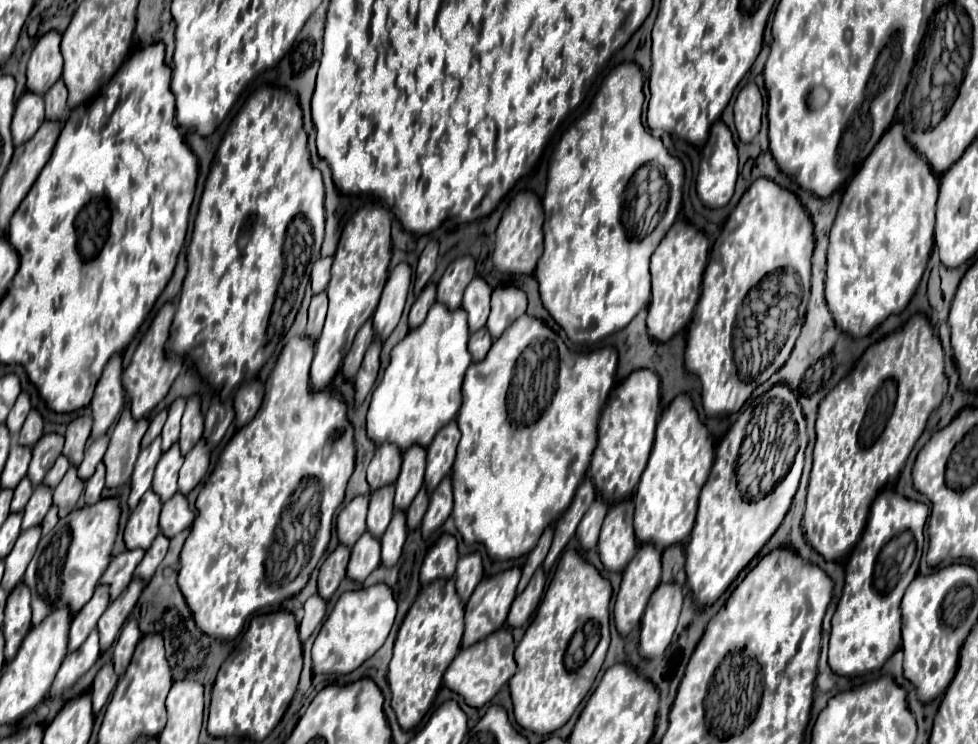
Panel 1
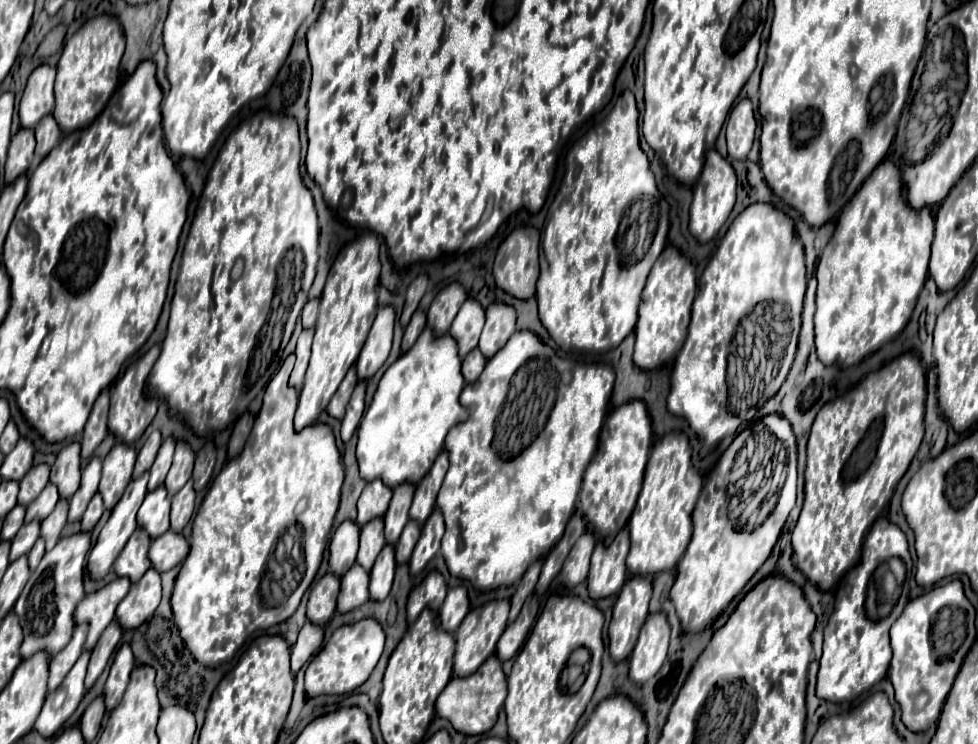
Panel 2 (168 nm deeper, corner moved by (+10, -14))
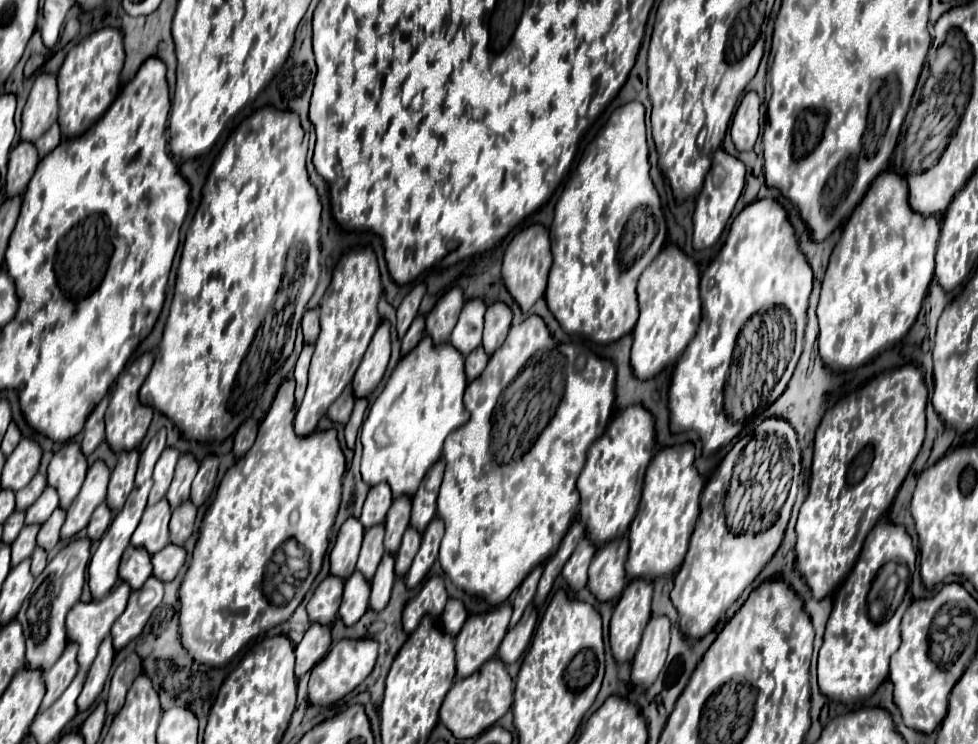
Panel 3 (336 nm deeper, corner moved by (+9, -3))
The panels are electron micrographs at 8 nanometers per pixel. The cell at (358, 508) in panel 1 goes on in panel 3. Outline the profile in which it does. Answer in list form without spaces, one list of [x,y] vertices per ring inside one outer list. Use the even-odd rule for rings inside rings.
[[[348,517],[336,537],[334,549],[330,551],[330,573],[342,579],[348,579],[356,569],[356,559],[360,551],[360,543],[364,537],[364,527],[356,517]]]

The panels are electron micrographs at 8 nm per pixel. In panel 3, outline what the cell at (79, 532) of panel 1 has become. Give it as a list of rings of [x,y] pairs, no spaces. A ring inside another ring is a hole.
[[[70,539],[70,543],[56,553],[52,561],[48,561],[46,569],[36,577],[30,597],[22,603],[16,619],[20,621],[26,633],[26,661],[32,669],[50,669],[54,661],[62,655],[62,649],[68,643],[66,635],[66,615],[72,605],[80,599],[84,587],[84,571],[90,561],[90,539]]]

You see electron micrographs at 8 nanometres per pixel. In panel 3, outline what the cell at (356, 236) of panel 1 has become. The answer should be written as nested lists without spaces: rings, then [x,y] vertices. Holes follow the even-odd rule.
[[[372,247],[352,249],[340,257],[332,273],[332,283],[320,303],[320,335],[310,363],[308,389],[294,419],[296,435],[310,435],[316,429],[320,417],[328,411],[330,403],[352,381],[354,371],[358,369],[362,355],[380,323],[380,315],[376,309],[380,293],[380,271]]]

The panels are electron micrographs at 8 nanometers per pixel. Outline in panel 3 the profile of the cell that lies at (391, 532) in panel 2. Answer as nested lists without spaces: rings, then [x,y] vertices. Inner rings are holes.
[[[400,495],[392,501],[392,507],[388,509],[388,515],[384,521],[384,525],[386,525],[384,545],[386,545],[388,553],[398,551],[398,545],[402,541],[402,535],[404,535],[404,529],[408,527],[408,523],[410,523],[410,497]]]

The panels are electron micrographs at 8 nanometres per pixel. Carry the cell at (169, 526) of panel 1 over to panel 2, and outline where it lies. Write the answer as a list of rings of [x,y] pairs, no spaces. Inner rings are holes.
[[[165,532],[161,538],[153,540],[149,548],[149,560],[151,566],[161,574],[169,572],[177,564],[181,564],[189,554],[189,542],[183,538],[183,534],[175,532]]]

